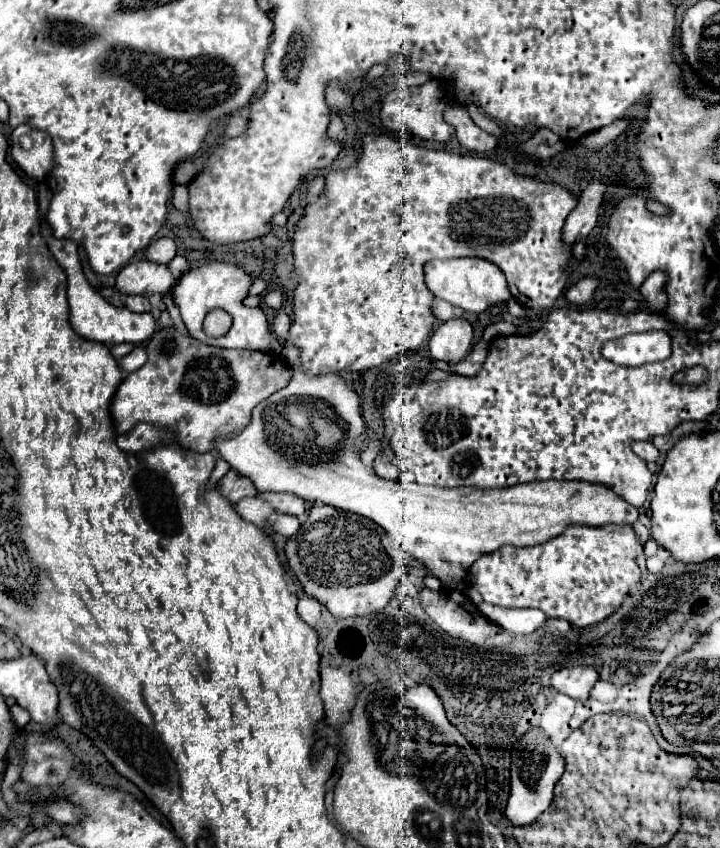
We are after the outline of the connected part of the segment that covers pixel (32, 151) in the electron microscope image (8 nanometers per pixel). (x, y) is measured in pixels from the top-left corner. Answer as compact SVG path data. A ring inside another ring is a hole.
M19 125L11 133L13 145L11 145L11 157L13 161L33 179L43 179L53 165L53 143L51 135L39 129L33 129L29 125ZM29 135L33 139L33 145L29 149L21 149L19 137Z

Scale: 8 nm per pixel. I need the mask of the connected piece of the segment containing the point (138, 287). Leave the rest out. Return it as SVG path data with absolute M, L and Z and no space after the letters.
M147 259L125 265L119 275L115 289L123 295L165 295L175 285L175 277L165 265L151 263Z

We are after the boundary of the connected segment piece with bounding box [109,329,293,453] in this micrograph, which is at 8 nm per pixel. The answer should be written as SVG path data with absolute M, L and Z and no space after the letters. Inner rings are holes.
M175 329L157 331L145 345L147 361L141 369L125 375L123 383L117 387L113 395L113 403L109 407L115 429L119 433L131 431L135 423L155 423L161 427L169 427L177 431L179 445L197 453L211 451L211 443L219 435L219 431L235 431L235 427L243 427L249 423L251 411L257 403L265 401L275 391L283 389L291 381L291 369L283 357L275 357L273 353L263 351L241 351L241 349L219 349L199 343L191 335L181 335Z

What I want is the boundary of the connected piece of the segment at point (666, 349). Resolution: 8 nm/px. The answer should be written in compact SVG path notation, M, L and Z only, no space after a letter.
M663 330L628 334L606 342L601 355L617 365L631 367L663 361L671 355L671 337Z

